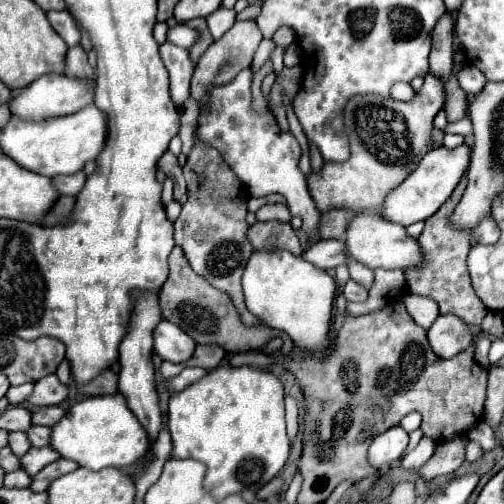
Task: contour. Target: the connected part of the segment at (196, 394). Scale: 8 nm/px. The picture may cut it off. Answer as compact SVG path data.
M220 365L208 371L204 379L192 383L180 393L170 395L168 403L168 429L172 435L172 457L196 459L208 467L204 487L216 497L224 499L244 489L258 491L270 479L274 479L284 467L290 453L290 439L284 423L284 389L276 375L258 371L252 367L230 367Z

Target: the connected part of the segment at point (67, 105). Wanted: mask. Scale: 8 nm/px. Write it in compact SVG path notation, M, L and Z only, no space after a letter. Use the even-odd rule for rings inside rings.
M46 73L44 77L36 79L32 85L22 89L22 93L12 99L10 111L16 113L18 117L40 121L48 117L62 117L62 115L72 115L86 105L94 101L94 83L90 81L76 81L76 77L68 77L66 73Z

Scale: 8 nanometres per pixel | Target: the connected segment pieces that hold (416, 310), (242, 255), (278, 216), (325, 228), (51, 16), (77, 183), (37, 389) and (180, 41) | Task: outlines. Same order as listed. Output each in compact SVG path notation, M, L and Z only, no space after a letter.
M392 291L392 297L400 297L410 313L410 317L422 327L422 329L430 329L430 325L436 321L438 313L438 305L428 299L428 297L414 297L414 295L404 295L402 291Z
M196 139L192 153L184 165L184 177L188 185L188 201L182 205L182 213L174 223L174 241L182 247L190 267L210 281L216 289L228 293L238 309L238 315L246 327L262 325L244 305L240 277L244 267L254 251L250 241L246 239L248 223L246 223L246 201L248 191L244 183L232 173L232 169L224 163L220 153L214 147L204 145Z
M264 205L256 211L258 221L282 221L288 223L292 219L290 211L286 205Z
M330 211L320 217L318 235L320 239L342 239L346 225L350 221L348 211Z
M48 11L48 21L52 23L54 31L66 41L68 47L74 47L80 43L80 31L68 11Z
M82 171L80 173L74 173L74 175L58 175L58 177L52 177L54 189L60 195L72 195L72 197L76 197L76 193L84 187L84 181L86 181L86 175Z
M48 375L34 383L34 391L26 399L26 403L34 405L34 407L48 407L48 405L62 403L66 399L66 395L68 395L66 385L62 385L56 375Z
M176 25L168 31L168 41L172 41L178 47L184 47L184 49L192 49L192 45L198 41L198 37L200 37L200 33L186 25Z

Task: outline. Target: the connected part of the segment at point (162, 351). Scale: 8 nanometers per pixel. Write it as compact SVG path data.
M160 321L152 333L154 337L154 351L172 363L182 363L188 357L192 357L192 351L196 343L192 337L188 337L178 325L172 325L170 321Z

